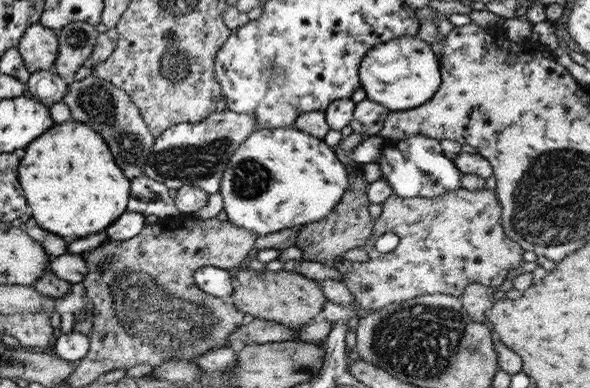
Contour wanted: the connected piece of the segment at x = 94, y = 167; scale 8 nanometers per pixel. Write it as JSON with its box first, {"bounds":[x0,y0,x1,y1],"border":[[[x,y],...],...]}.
{"bounds":[17,120,130,241],"border":[[[68,120],[46,129],[25,147],[25,153],[18,167],[17,179],[25,193],[25,201],[31,207],[30,216],[41,229],[67,241],[103,231],[126,210],[130,179],[117,169],[103,139],[83,123]]]}

